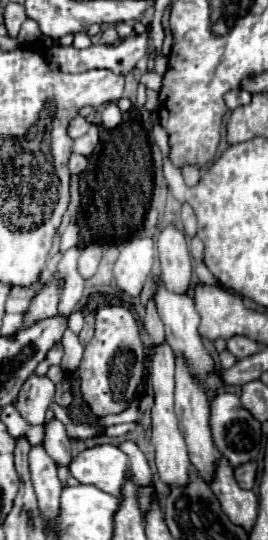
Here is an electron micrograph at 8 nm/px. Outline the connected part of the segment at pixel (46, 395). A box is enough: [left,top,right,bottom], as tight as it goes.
[16,376,54,424]

